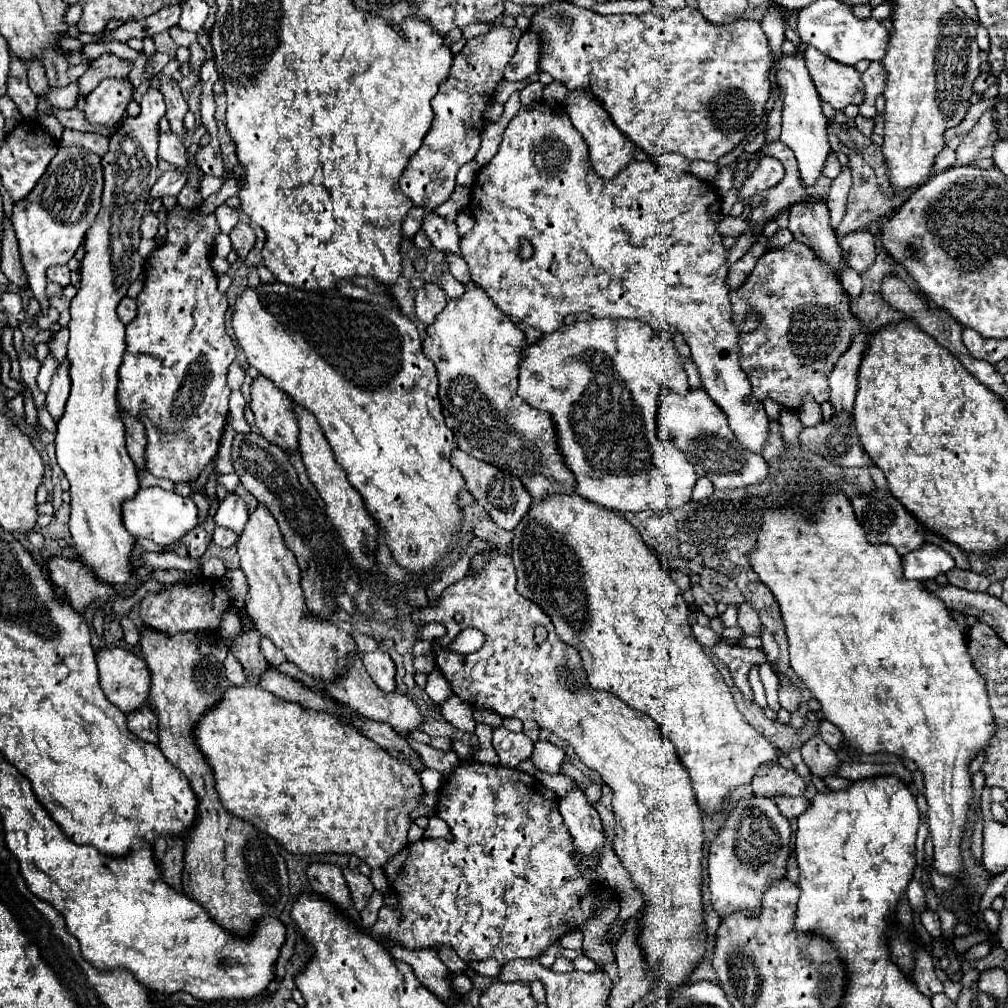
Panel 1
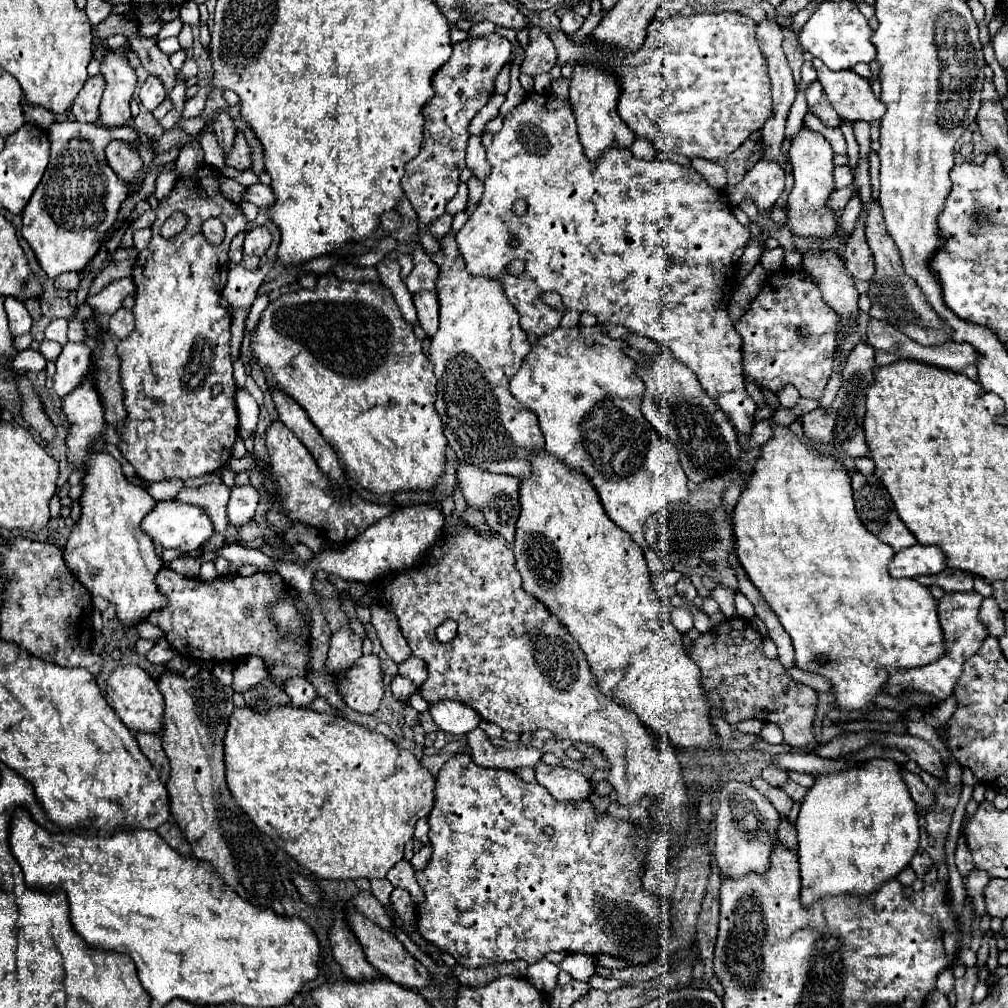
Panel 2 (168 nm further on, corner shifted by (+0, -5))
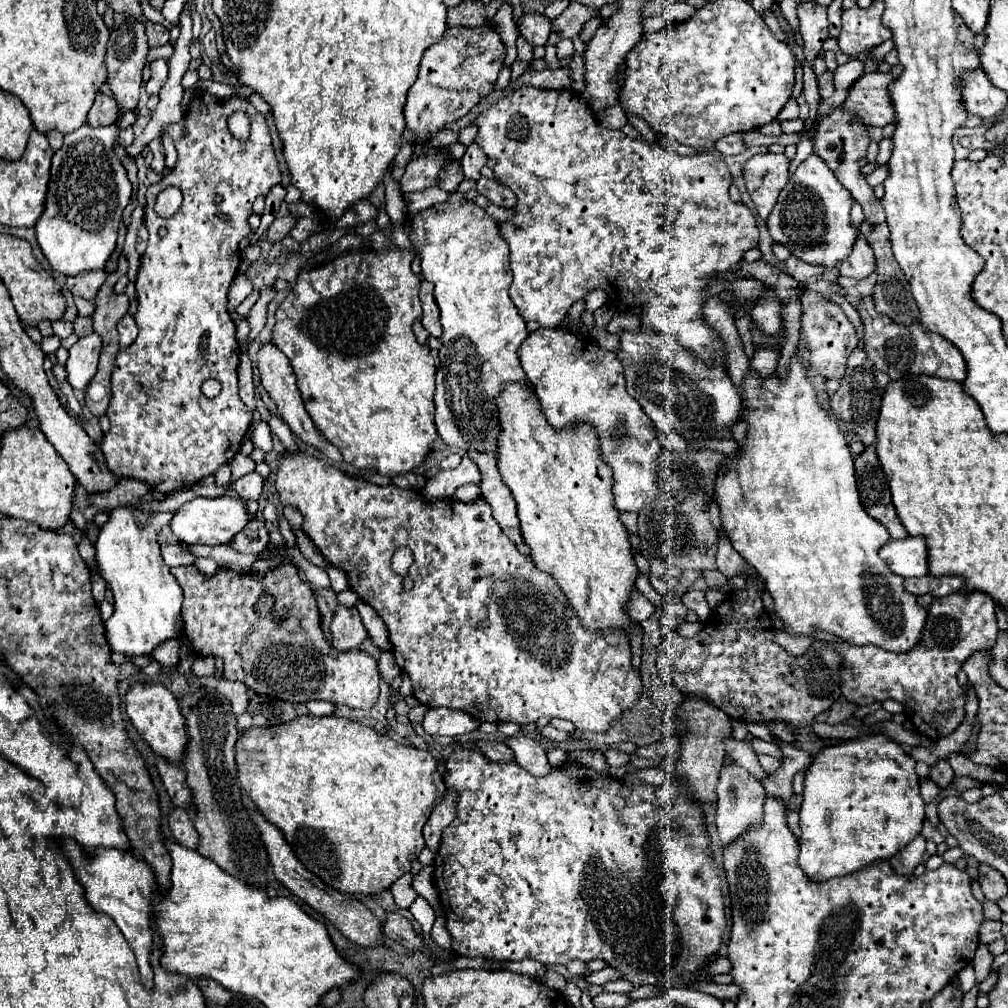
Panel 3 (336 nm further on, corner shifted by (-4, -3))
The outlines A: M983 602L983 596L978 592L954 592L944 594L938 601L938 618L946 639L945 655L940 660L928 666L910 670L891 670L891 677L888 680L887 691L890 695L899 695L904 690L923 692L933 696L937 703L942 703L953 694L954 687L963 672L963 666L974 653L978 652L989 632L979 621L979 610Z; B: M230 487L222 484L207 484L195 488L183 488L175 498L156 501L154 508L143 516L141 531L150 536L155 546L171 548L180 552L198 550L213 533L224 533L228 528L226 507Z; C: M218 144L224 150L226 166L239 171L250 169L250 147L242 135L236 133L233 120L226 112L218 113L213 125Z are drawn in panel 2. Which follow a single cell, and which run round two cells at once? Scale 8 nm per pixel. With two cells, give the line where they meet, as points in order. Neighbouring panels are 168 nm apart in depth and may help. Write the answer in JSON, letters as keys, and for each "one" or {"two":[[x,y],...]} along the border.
{"A":"one","B":{"two":[[174,498],[201,507],[209,518],[215,532]]},"C":{"two":[[238,134],[233,140],[233,145],[227,153],[227,157]]}}

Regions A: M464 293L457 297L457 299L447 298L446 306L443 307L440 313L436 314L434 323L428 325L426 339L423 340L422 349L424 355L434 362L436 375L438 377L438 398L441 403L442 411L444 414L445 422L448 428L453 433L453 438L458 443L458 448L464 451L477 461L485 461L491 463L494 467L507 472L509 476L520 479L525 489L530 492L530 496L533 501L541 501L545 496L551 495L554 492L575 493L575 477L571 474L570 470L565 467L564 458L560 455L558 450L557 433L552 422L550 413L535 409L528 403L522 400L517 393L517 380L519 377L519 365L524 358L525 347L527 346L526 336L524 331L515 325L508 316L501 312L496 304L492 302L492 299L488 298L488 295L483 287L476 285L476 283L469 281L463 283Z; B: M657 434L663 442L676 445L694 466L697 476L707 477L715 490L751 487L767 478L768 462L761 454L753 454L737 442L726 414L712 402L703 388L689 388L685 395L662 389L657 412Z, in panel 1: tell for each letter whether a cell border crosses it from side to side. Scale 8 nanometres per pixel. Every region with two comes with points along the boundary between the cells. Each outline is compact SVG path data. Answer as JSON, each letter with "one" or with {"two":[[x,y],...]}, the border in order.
{"A":"one","B":"one"}

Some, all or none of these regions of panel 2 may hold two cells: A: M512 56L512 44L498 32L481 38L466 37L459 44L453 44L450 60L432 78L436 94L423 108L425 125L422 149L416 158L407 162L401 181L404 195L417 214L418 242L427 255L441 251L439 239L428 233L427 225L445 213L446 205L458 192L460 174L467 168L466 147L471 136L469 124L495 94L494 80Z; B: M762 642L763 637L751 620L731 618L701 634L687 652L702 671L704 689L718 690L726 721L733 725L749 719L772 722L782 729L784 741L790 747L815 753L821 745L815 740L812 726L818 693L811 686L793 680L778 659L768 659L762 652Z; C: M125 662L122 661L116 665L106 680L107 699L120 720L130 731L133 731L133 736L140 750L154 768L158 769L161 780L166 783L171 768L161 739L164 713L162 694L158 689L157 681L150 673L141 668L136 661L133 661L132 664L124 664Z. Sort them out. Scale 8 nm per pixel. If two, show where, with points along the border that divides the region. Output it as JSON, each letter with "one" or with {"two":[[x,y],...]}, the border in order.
{"A":"one","B":"one","C":{"two":[[133,733],[136,731],[160,733]]}}

